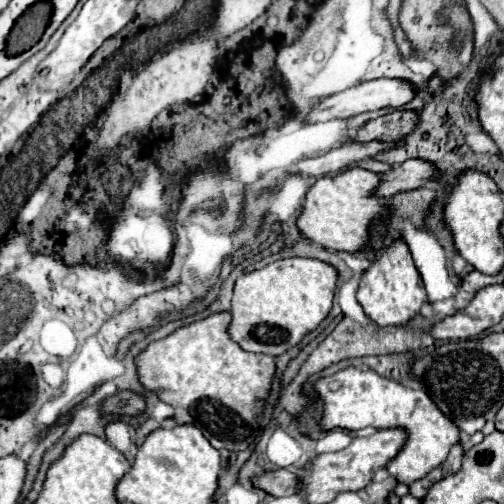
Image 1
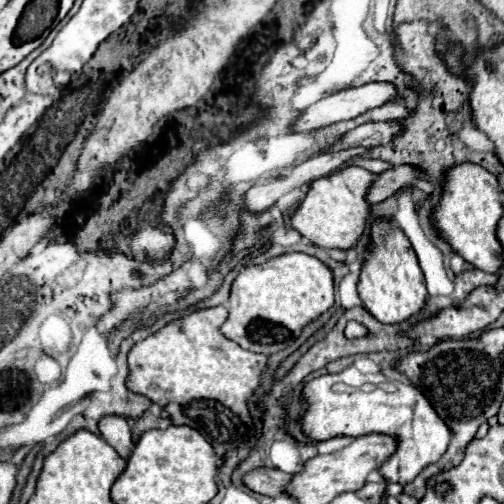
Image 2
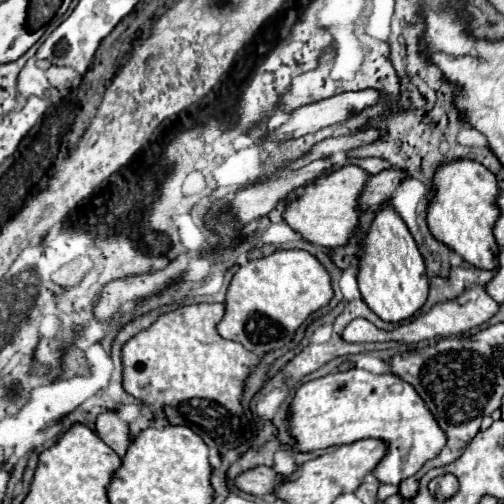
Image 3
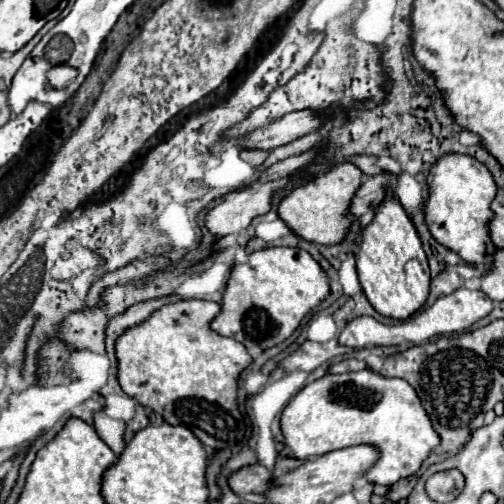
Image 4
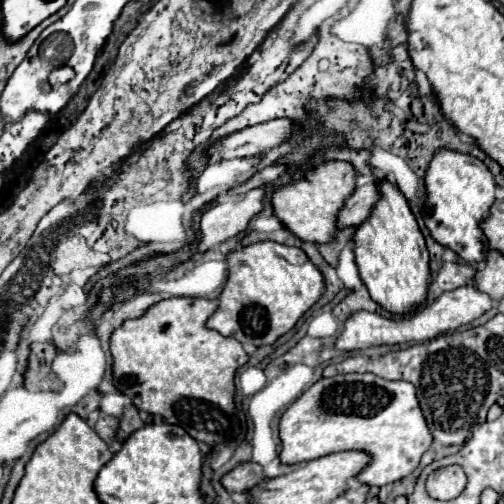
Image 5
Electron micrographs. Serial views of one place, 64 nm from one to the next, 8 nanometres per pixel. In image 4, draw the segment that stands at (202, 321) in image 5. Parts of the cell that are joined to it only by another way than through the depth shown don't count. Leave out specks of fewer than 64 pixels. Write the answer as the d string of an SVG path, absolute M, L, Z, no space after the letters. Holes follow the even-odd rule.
M182 300L170 306L162 306L144 324L130 328L116 342L118 380L122 390L134 400L138 400L142 406L152 408L156 414L162 414L168 424L186 426L200 438L202 444L214 450L232 448L240 444L246 436L236 394L242 370L252 364L252 356L240 342L224 338L210 328L210 322L216 318L220 308L220 304L206 300Z

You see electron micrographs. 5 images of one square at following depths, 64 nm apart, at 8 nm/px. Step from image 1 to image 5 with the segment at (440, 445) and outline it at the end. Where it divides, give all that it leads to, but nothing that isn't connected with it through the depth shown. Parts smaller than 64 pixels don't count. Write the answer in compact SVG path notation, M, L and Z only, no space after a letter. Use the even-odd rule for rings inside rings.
M370 372L338 374L332 378L320 378L316 384L312 384L282 414L280 440L282 440L280 460L284 464L298 464L298 462L314 460L314 458L320 458L320 456L326 456L332 452L342 452L342 450L368 452L372 456L372 460L358 474L358 480L364 480L364 484L368 484L368 486L384 486L384 484L396 482L400 478L406 478L408 474L412 474L418 468L422 454L434 442L432 432L424 420L422 410L420 410L414 386L410 382L404 382L404 380L384 380L384 378L370 374Z

